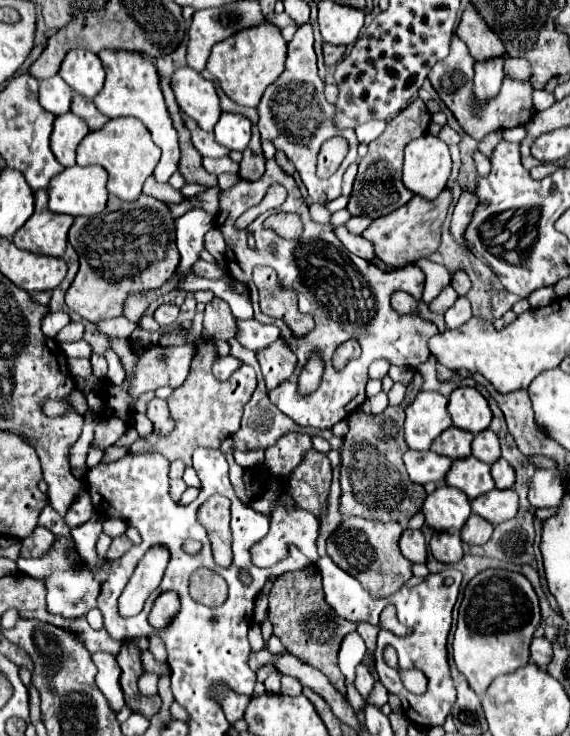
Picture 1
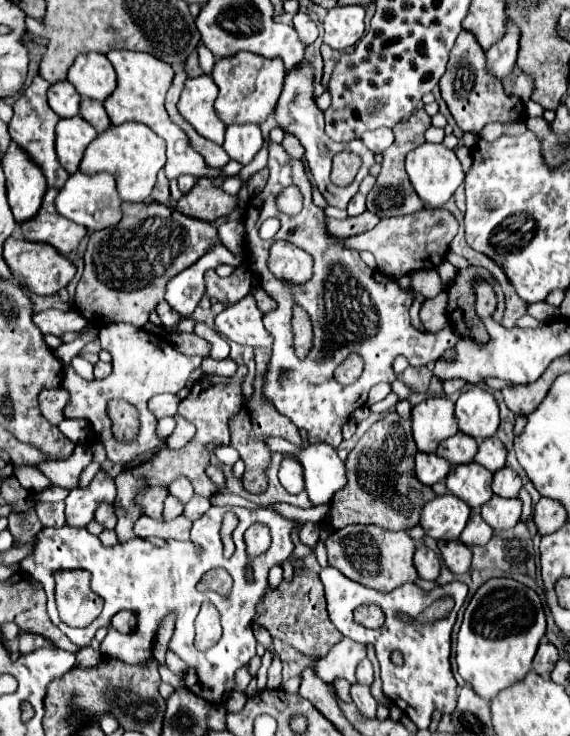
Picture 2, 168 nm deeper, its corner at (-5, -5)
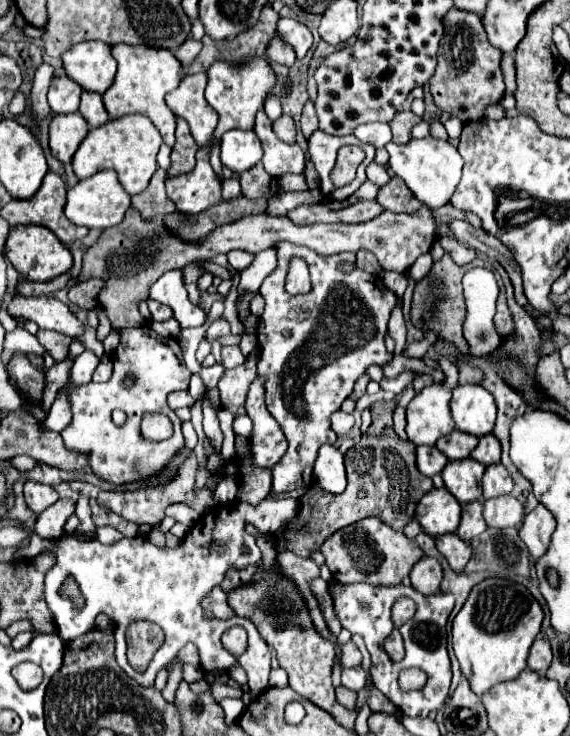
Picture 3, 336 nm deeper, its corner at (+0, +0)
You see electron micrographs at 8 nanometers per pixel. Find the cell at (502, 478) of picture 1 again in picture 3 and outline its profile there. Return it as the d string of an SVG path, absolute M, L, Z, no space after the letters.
M491 464L483 474L483 498L495 498L501 494L509 494L513 490L513 480L507 468L499 464Z

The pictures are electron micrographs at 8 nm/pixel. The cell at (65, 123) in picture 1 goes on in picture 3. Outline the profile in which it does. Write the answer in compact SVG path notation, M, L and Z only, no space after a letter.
M79 112L75 114L55 114L49 124L49 146L51 154L61 160L63 164L69 164L73 154L77 152L79 144L89 132L89 124L85 124L83 116Z

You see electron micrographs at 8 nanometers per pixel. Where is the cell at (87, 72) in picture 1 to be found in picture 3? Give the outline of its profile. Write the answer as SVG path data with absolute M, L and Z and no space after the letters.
M81 42L63 56L63 68L83 90L103 94L115 78L117 62L105 42Z

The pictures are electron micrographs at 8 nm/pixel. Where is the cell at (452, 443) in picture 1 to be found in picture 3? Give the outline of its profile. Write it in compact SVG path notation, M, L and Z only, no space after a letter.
M453 430L447 436L441 436L437 440L437 448L449 458L449 460L463 460L471 454L471 450L477 446L477 436Z

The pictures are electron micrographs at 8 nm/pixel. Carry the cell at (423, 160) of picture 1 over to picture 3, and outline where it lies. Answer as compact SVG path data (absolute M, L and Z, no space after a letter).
M427 136L421 140L409 140L403 146L389 142L385 148L391 156L389 166L391 166L393 174L399 176L409 186L409 190L415 194L415 198L419 202L427 204L433 210L441 208L449 202L449 198L455 192L455 186L461 180L461 168L463 168L463 160L461 160L457 148L449 140L437 140L433 136Z

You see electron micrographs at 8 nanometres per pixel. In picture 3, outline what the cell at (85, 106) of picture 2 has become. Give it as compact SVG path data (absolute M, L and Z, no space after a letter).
M83 92L81 94L81 106L79 106L79 114L89 122L91 128L97 128L101 124L105 124L109 120L109 114L103 106L101 94L97 92Z

